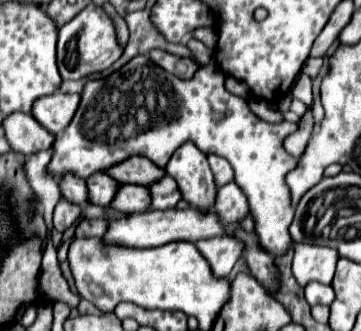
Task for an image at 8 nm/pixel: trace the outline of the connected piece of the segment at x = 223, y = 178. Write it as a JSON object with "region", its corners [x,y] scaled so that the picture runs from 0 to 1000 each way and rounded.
{"region":[[[582,465],[576,471],[576,489],[582,489],[582,508],[587,508],[587,526],[593,526],[593,550],[598,550],[598,568],[632,556],[648,544],[648,514],[643,502],[632,495],[632,483],[598,471],[598,465]]]}

